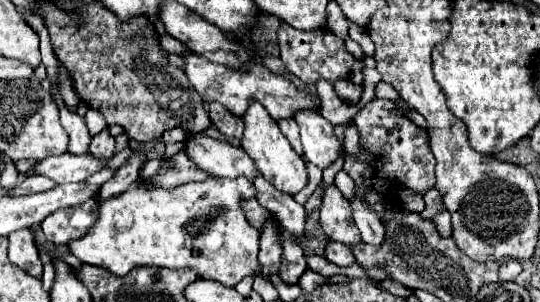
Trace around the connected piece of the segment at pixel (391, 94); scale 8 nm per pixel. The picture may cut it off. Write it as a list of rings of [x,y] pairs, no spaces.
[[[383,80],[380,81],[375,88],[375,96],[377,98],[391,100],[395,103],[402,100],[399,93],[390,84],[385,83]]]

